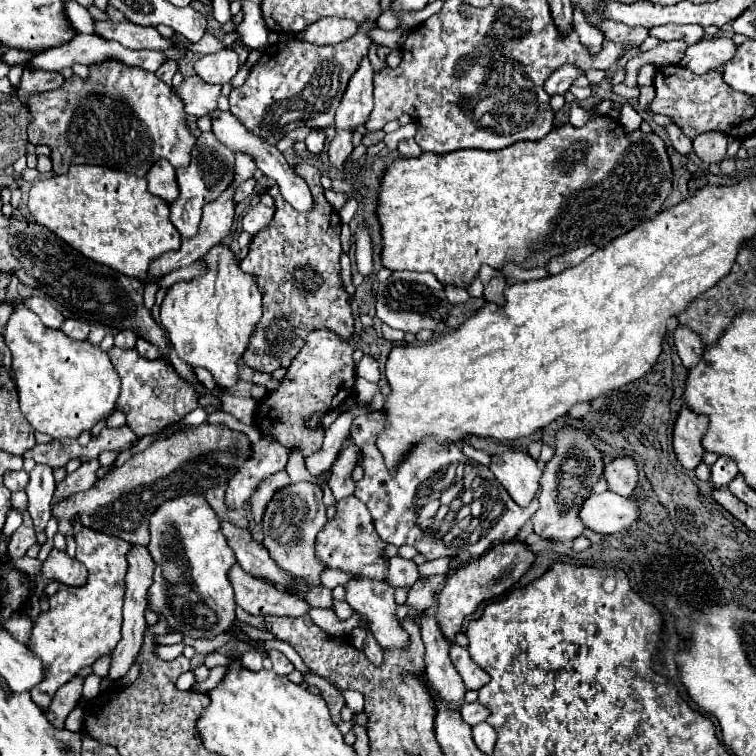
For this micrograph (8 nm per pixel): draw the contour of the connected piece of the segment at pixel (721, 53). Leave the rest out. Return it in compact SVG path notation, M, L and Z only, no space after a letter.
M725 37L703 39L695 45L689 45L683 59L679 61L681 67L687 67L693 73L707 73L711 69L719 69L735 55L737 45Z

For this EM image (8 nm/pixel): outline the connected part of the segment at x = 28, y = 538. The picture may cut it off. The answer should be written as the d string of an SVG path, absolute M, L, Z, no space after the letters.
M23 515L23 523L21 527L13 533L11 541L9 541L9 555L11 559L19 559L25 555L25 551L35 545L35 529L31 523L29 515Z

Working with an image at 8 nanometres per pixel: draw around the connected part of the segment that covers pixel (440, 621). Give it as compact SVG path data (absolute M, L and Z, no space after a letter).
M513 539L507 543L495 545L487 555L483 555L475 563L467 563L459 567L455 573L451 573L445 581L445 587L437 593L437 613L435 613L437 625L443 631L445 639L453 643L455 635L463 627L465 617L471 617L483 601L489 601L509 591L511 585L517 583L521 575L525 575L525 571L531 567L533 561L535 561L535 555L523 543Z

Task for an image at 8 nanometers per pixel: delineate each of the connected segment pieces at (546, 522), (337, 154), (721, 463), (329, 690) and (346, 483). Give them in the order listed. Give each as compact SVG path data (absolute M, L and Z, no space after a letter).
M563 427L557 433L557 449L555 457L545 463L543 477L541 477L541 491L539 491L539 511L531 517L533 531L543 539L553 543L573 541L583 533L583 523L579 521L577 513L587 495L585 487L597 483L603 473L603 459L601 453L591 445L591 439L583 431L575 431L571 427Z
M347 129L335 133L335 137L329 145L329 151L327 151L329 153L329 163L333 167L343 167L345 159L351 155L351 151L353 151L351 137L353 137L353 133L347 133Z
M719 457L711 465L711 477L709 477L709 481L719 489L719 487L725 487L735 475L737 475L737 465L733 461L727 461L727 457Z
M307 675L305 681L307 681L309 685L315 685L315 687L321 689L321 697L323 697L325 703L329 705L331 721L333 721L335 725L339 725L339 711L341 711L341 707L345 705L343 695L341 695L341 693L339 693L331 683L329 683L329 681L325 681L325 679L319 677L319 675Z
M351 445L333 463L333 467L331 467L331 479L329 479L329 489L333 491L335 501L341 501L343 497L353 495L355 483L351 479L351 471L357 465L357 461L359 461L359 447Z

